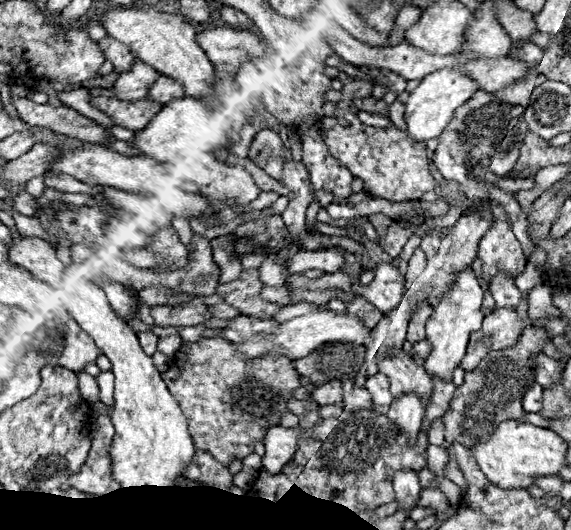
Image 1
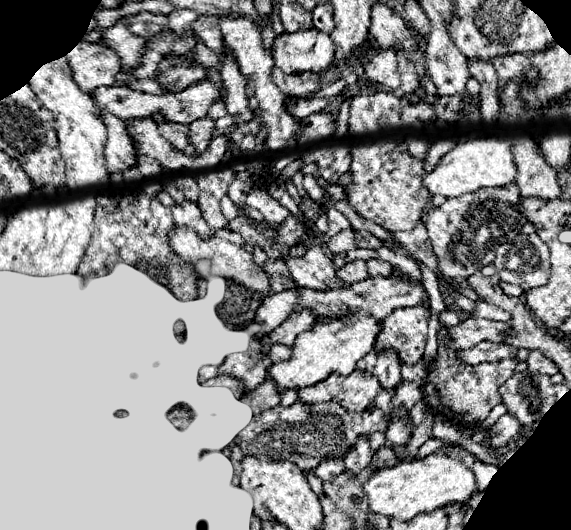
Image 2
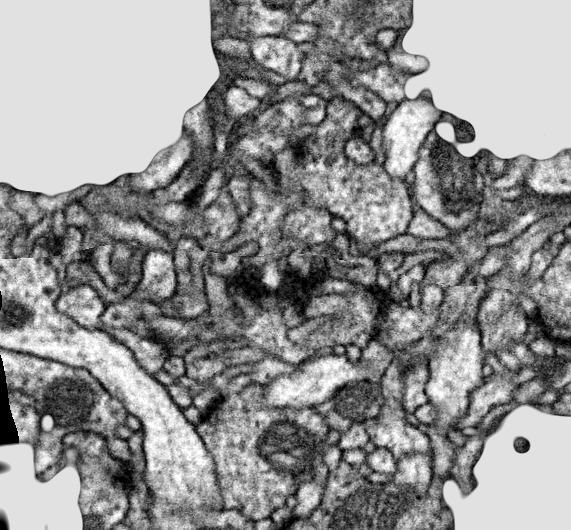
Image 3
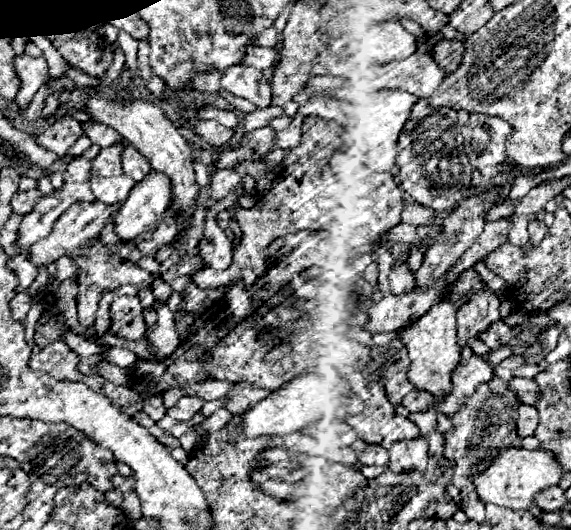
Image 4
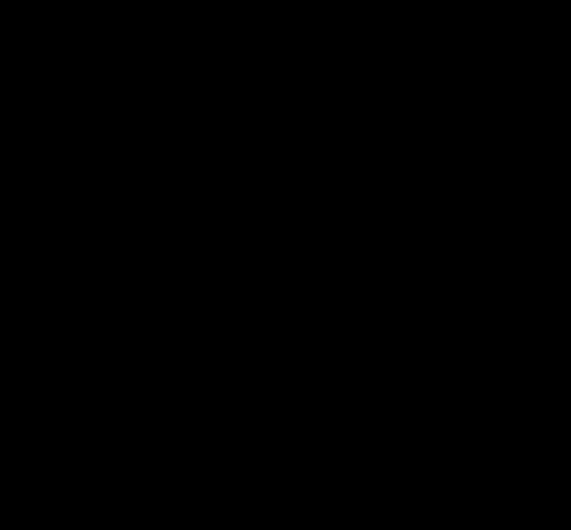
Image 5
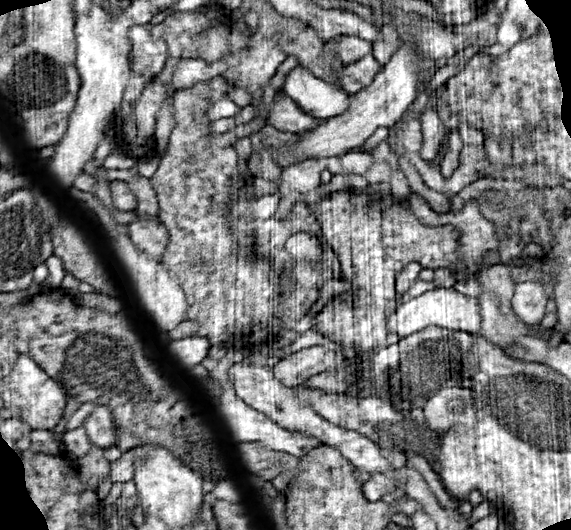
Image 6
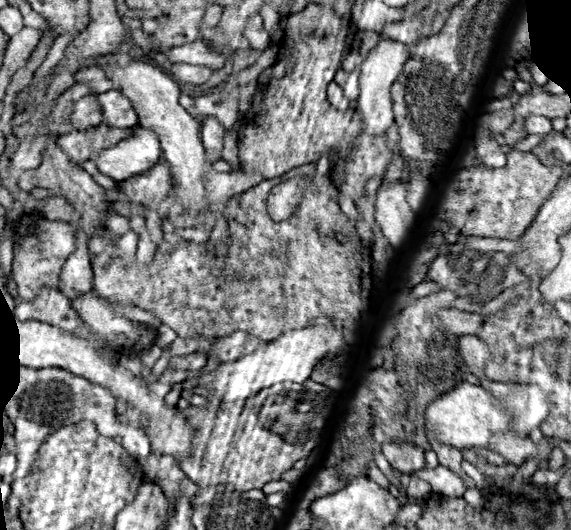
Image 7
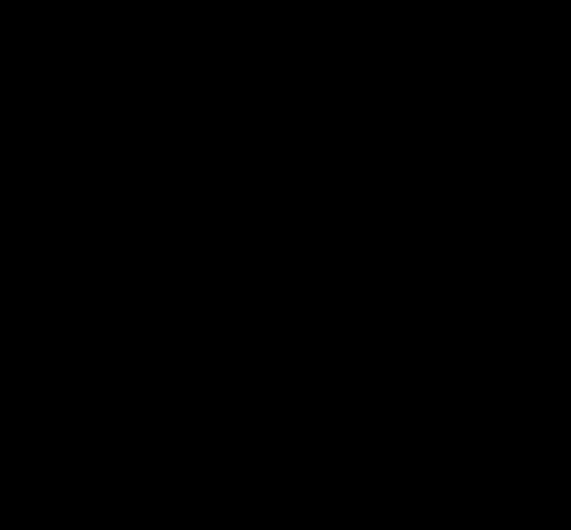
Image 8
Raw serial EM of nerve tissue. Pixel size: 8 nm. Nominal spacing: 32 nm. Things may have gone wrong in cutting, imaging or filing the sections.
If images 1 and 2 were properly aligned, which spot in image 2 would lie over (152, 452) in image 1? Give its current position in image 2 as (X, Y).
(37, 257)

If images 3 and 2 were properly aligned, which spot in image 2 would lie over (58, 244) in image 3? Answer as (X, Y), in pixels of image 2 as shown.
(163, 32)

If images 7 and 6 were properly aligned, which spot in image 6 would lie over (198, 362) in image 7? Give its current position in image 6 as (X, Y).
(122, 205)

